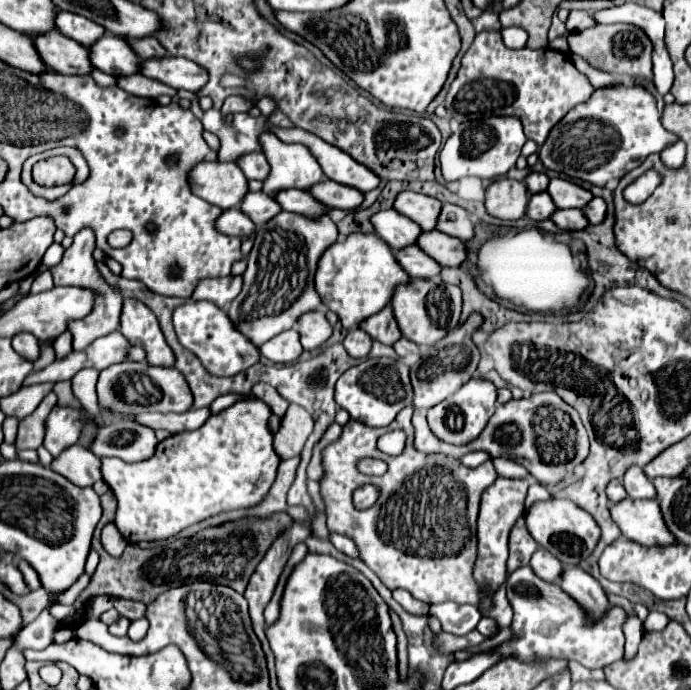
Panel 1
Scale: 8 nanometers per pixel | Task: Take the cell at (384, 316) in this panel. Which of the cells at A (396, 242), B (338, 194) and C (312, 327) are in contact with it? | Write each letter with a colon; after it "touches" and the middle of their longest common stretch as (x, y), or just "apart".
A: apart
B: apart
C: apart

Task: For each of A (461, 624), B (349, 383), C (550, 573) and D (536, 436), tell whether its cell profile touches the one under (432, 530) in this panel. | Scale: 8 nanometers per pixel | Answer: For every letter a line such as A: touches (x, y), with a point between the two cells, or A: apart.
A: touches (454, 602)
B: touches (384, 426)
C: apart
D: touches (423, 451)

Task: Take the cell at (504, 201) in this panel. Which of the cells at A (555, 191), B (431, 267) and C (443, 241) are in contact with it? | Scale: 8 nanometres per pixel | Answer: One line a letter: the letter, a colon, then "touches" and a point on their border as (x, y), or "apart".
A: apart
B: apart
C: apart

